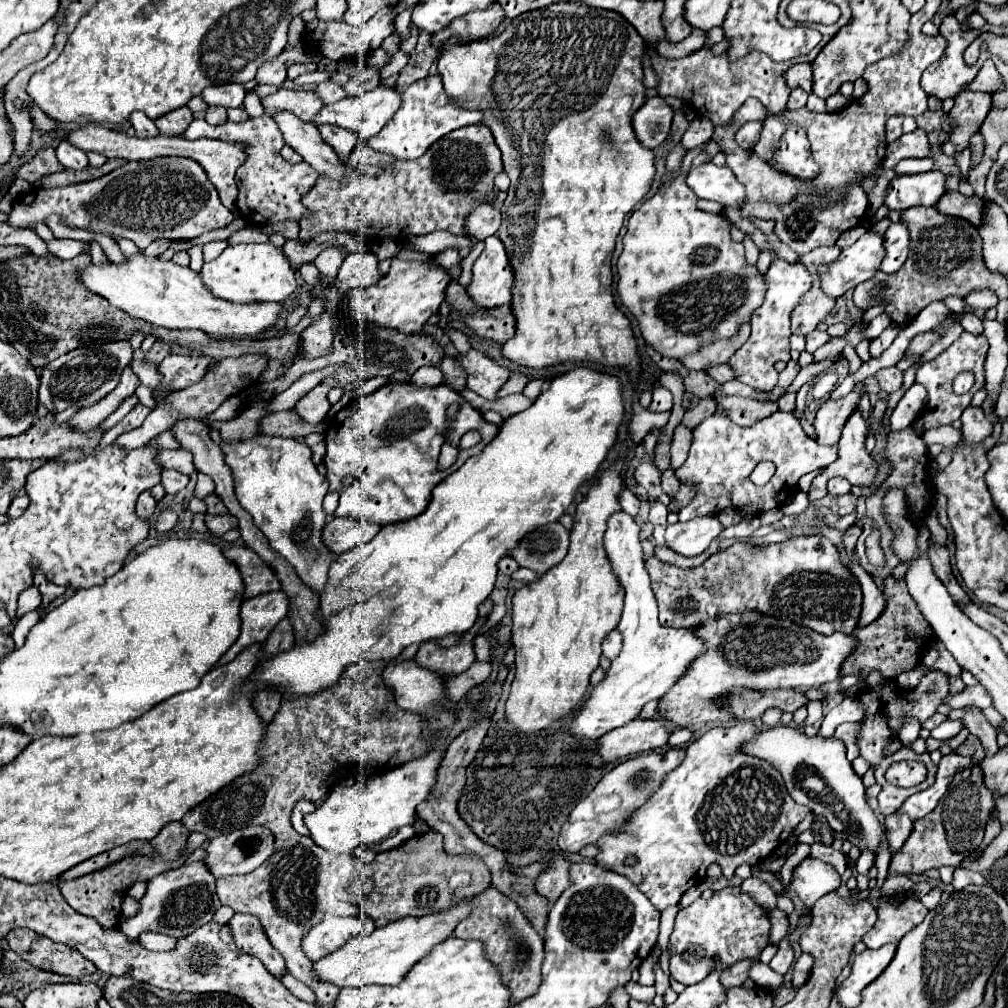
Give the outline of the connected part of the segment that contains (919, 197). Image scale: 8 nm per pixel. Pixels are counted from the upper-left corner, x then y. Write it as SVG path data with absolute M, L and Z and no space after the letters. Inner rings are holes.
M939 170L895 178L897 180L891 180L891 188L885 196L885 206L889 210L905 210L911 206L935 206L939 198L947 192L947 176Z

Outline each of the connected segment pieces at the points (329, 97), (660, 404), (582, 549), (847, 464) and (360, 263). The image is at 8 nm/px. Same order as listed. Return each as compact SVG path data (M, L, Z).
M327 80L327 82L319 84L315 92L321 96L321 100L323 100L325 104L333 104L333 102L337 102L337 100L341 100L341 98L347 98L345 88L343 88L341 84L335 84L333 80Z
M663 386L655 388L653 390L653 400L649 404L649 410L651 412L663 412L663 410L671 410L671 406L673 406L671 392L667 388L663 388Z
M621 460L599 476L599 482L591 486L585 500L577 506L567 556L555 568L545 572L537 582L519 588L513 596L511 644L515 648L515 678L505 704L505 718L519 732L533 734L545 730L553 722L569 716L575 708L579 708L589 688L589 676L599 666L601 644L619 624L623 610L623 590L619 584L615 584L615 574L611 572L611 564L603 552L603 532L607 528L607 518L619 510L617 496L623 488L619 472Z
M857 408L843 426L843 434L839 438L839 460L835 460L835 464L829 464L825 472L819 474L811 484L809 490L811 502L825 496L827 480L833 476L843 476L855 486L871 486L873 476L877 472L877 464L865 450L865 436L867 436L867 420Z
M373 252L365 254L347 254L339 268L339 284L343 286L357 286L357 288L367 288L379 282L381 272L379 272L379 258Z

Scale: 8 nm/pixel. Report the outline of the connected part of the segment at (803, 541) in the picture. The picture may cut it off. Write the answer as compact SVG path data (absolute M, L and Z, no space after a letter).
M817 534L817 536L799 536L799 538L791 538L791 540L785 540L781 544L761 544L761 546L755 546L755 544L743 544L743 542L737 542L733 546L729 546L727 550L723 552L717 552L713 556L709 556L701 566L695 566L695 568L679 568L679 566L673 566L673 564L665 564L661 562L657 556L651 556L645 560L645 568L653 580L653 592L657 596L657 602L659 602L659 622L663 626L671 626L671 628L697 628L701 626L703 622L707 620L715 620L719 616L725 616L725 614L739 614L739 612L745 612L745 610L755 610L755 612L763 612L767 616L779 616L779 618L789 618L791 622L795 624L801 624L801 626L807 626L819 634L833 634L833 632L843 632L843 634L851 634L851 630L855 630L855 624L857 624L857 618L859 618L859 604L861 604L861 592L859 592L859 582L855 580L855 576L851 576L849 568L841 564L839 560L839 552L837 548L831 544L831 540L827 540L825 536Z

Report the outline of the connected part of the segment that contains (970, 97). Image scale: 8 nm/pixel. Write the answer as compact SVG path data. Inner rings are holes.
M959 92L955 96L955 106L949 112L951 118L949 140L959 146L957 152L969 146L969 138L979 132L989 110L991 110L991 94L987 92Z

